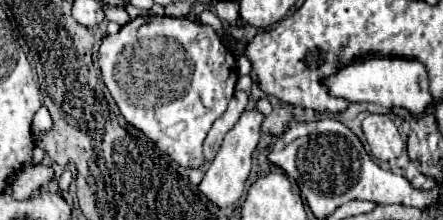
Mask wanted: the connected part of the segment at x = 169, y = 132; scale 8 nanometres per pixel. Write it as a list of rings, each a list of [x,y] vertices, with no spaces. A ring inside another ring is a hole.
[[[170,16],[136,18],[122,26],[116,36],[102,40],[98,64],[126,122],[142,130],[180,166],[200,168],[204,164],[202,142],[214,120],[226,112],[238,80],[236,58],[212,26]],[[164,50],[172,50],[176,56],[162,54]]]

